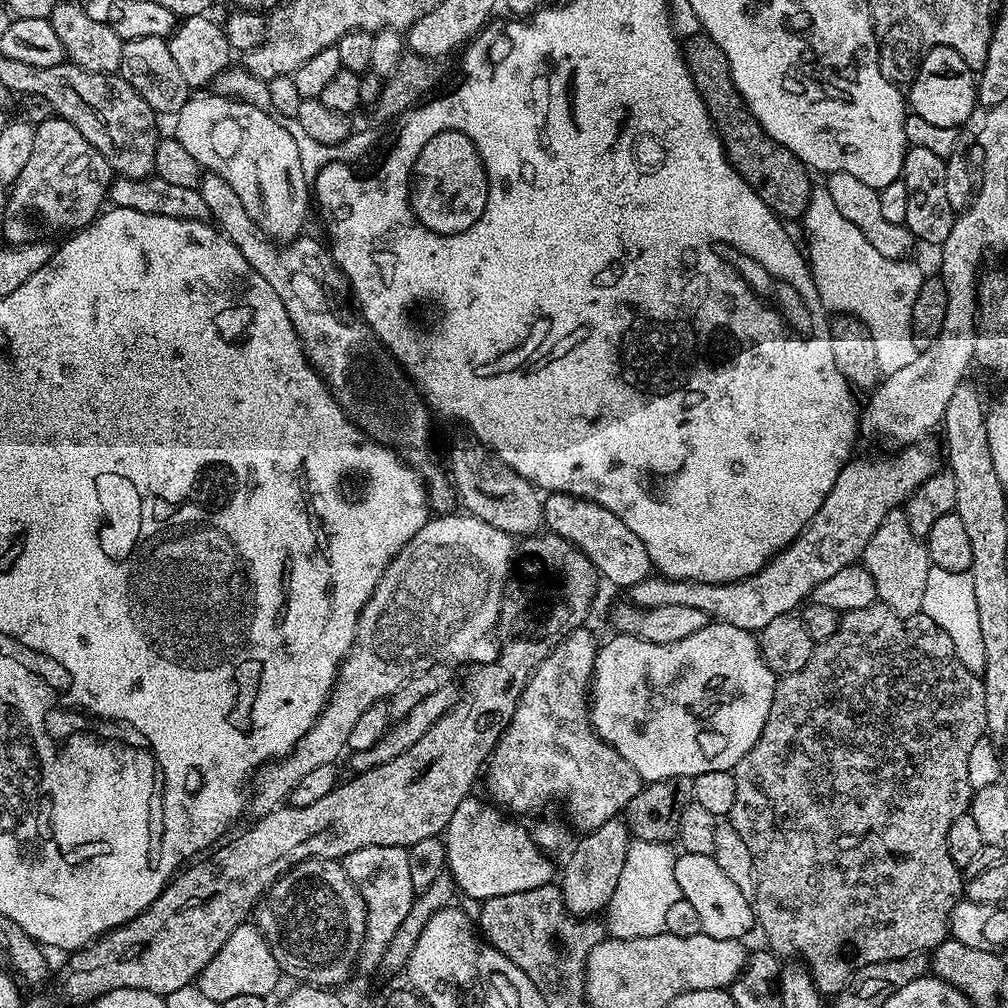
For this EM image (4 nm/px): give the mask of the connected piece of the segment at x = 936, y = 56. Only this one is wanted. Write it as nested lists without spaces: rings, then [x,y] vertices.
[[[938,46],[930,50],[922,59],[920,59],[920,68],[912,80],[910,87],[906,92],[906,100],[910,105],[911,111],[918,117],[931,122],[933,126],[946,126],[947,128],[959,129],[960,124],[964,124],[972,116],[972,111],[977,111],[978,101],[976,98],[977,77],[974,75],[972,68],[966,66],[962,54],[958,50]]]

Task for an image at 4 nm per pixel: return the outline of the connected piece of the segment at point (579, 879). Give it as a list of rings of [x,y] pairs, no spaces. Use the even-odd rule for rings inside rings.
[[[617,818],[602,822],[592,832],[579,837],[576,849],[564,868],[564,877],[559,877],[558,887],[564,895],[564,905],[575,914],[585,918],[595,917],[607,909],[614,890],[618,887],[618,878],[622,875],[622,866],[626,863],[626,850],[630,843],[630,833],[623,819]]]

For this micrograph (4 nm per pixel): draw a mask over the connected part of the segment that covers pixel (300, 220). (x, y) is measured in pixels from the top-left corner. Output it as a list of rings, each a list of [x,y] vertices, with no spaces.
[[[196,94],[188,99],[186,106],[182,106],[180,112],[175,113],[174,120],[176,120],[175,139],[180,140],[182,146],[186,146],[186,151],[194,154],[194,158],[200,163],[201,169],[207,170],[211,175],[222,178],[227,182],[230,190],[234,190],[234,194],[238,194],[238,199],[241,200],[246,214],[250,214],[252,221],[255,222],[269,238],[277,242],[291,242],[305,231],[304,223],[308,220],[308,208],[310,212],[310,182],[306,178],[306,174],[302,174],[302,158],[298,158],[298,145],[295,144],[294,138],[290,138],[290,133],[286,130],[286,126],[282,126],[279,119],[277,119],[271,111],[249,104],[246,100],[234,100],[231,96]]]

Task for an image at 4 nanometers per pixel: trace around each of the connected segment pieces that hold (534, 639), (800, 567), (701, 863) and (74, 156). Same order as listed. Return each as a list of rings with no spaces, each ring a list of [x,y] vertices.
[[[547,530],[519,541],[514,572],[521,576],[521,580],[512,578],[508,581],[496,623],[498,651],[495,662],[481,664],[469,671],[472,673],[468,676],[468,689],[463,689],[456,705],[442,714],[442,718],[438,718],[438,722],[434,722],[434,726],[430,726],[430,730],[426,730],[426,734],[422,734],[422,738],[418,738],[410,750],[398,754],[398,758],[382,766],[356,772],[353,780],[345,779],[334,790],[330,790],[326,798],[318,798],[318,802],[310,806],[275,808],[270,814],[259,817],[253,828],[246,829],[229,844],[221,843],[203,858],[189,863],[169,880],[163,894],[149,908],[142,910],[142,914],[93,940],[86,947],[76,949],[67,957],[68,964],[60,974],[63,994],[72,1002],[84,1002],[87,998],[90,1000],[102,996],[110,990],[133,987],[166,997],[173,994],[174,990],[191,985],[199,977],[210,958],[214,958],[214,954],[226,946],[226,938],[230,938],[230,934],[253,915],[256,903],[270,885],[295,864],[301,864],[303,860],[343,861],[354,850],[362,850],[366,846],[398,846],[407,849],[414,842],[422,842],[422,838],[440,836],[453,817],[454,810],[463,799],[470,796],[476,779],[479,776],[481,779],[488,757],[496,749],[496,743],[511,722],[522,698],[522,690],[526,690],[526,682],[533,670],[552,653],[558,642],[565,640],[576,628],[585,627],[587,620],[584,619],[592,608],[596,587],[602,584],[600,573],[590,558],[582,554],[582,550],[566,542],[566,538],[554,536]]]
[[[923,443],[901,447],[897,456],[876,456],[873,460],[853,458],[838,474],[826,502],[786,548],[773,556],[762,570],[729,584],[703,584],[689,580],[669,580],[659,574],[647,576],[630,590],[631,603],[640,608],[654,606],[694,606],[716,622],[759,633],[774,618],[795,613],[826,578],[838,574],[863,557],[866,542],[882,524],[887,512],[901,507],[912,491],[936,475],[936,456]]]
[[[681,851],[674,862],[674,878],[680,887],[681,897],[690,902],[690,906],[694,906],[698,914],[700,931],[705,932],[710,938],[743,941],[744,935],[754,928],[753,901],[718,866],[713,855]]]
[[[76,136],[72,144],[60,144],[60,148],[64,148],[68,160],[48,160],[48,168],[26,164],[28,172],[18,174],[16,183],[11,185],[7,193],[8,205],[2,210],[4,236],[9,245],[29,244],[55,237],[55,232],[68,234],[85,228],[105,207],[114,179],[106,158],[91,148],[82,136]]]

